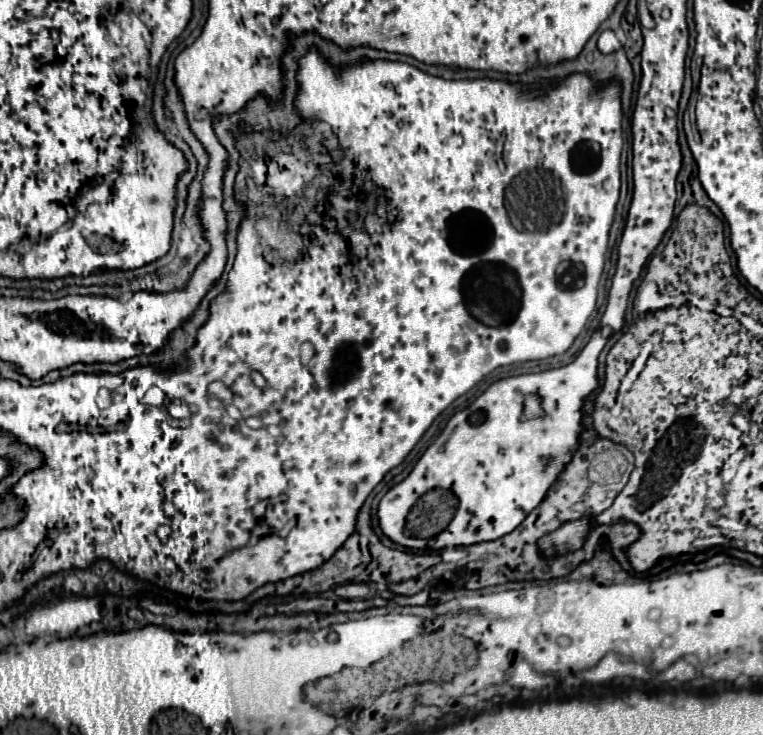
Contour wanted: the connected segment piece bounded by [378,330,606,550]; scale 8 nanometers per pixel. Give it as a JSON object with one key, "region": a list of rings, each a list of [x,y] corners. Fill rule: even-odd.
{"region":[[[598,330],[576,356],[574,362],[544,370],[538,374],[522,374],[522,376],[510,376],[494,382],[484,394],[476,398],[468,408],[456,412],[442,434],[434,440],[434,444],[422,454],[414,470],[396,486],[384,494],[384,498],[378,504],[378,522],[382,532],[396,544],[414,548],[414,550],[442,550],[448,546],[472,546],[478,542],[488,542],[488,540],[498,540],[512,532],[526,516],[530,514],[540,502],[542,496],[546,494],[546,488],[550,488],[550,480],[558,476],[558,468],[562,468],[562,460],[566,460],[566,452],[574,448],[574,440],[578,440],[578,428],[582,422],[582,402],[584,398],[596,390],[598,386],[598,357],[606,344],[606,340]],[[530,394],[538,394],[542,398],[542,416],[524,420],[522,418],[522,408],[524,408],[524,398]],[[442,488],[450,490],[458,498],[458,506],[454,512],[454,518],[442,530],[438,536],[422,540],[422,538],[408,538],[404,536],[404,522],[414,506],[414,502],[428,490]]]}

